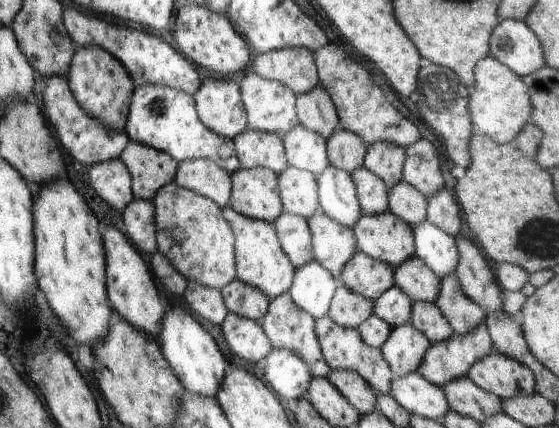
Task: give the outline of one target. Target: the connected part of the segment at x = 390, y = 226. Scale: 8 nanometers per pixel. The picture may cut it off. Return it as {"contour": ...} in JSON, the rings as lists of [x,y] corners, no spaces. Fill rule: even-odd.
{"contour":[[[390,211],[362,214],[351,228],[358,250],[394,269],[415,256],[412,227]]]}

